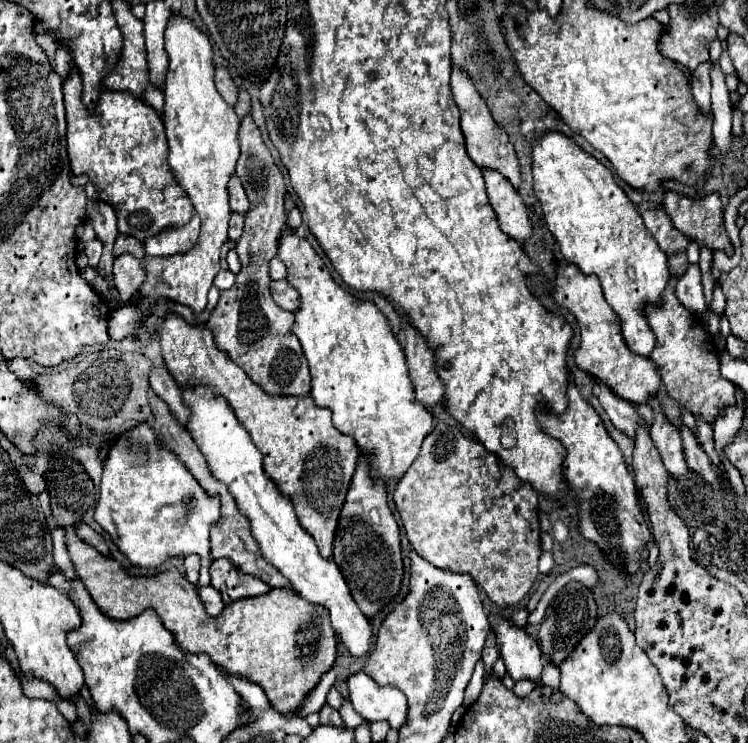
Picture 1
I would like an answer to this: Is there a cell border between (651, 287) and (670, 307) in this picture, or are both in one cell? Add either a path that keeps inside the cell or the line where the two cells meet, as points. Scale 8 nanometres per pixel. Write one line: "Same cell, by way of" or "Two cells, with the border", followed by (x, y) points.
Two cells, with the border (649, 356), (656, 343), (656, 335), (644, 316), (643, 303), (658, 303), (661, 300), (666, 284), (670, 279), (667, 255)

